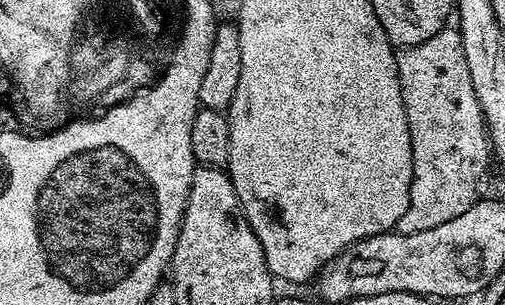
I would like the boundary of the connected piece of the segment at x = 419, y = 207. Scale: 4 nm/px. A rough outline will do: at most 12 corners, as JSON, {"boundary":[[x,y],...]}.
{"boundary":[[458,26],[395,60],[408,235],[476,202],[489,163]]}

